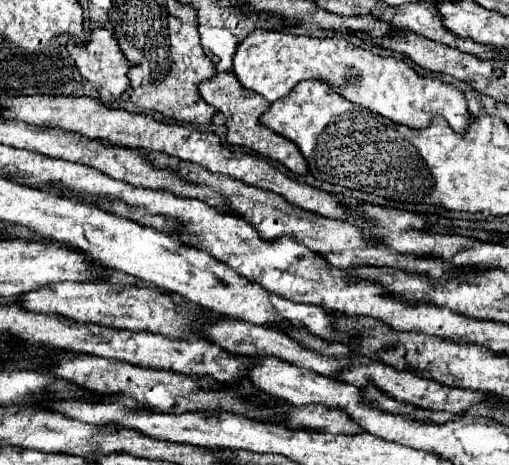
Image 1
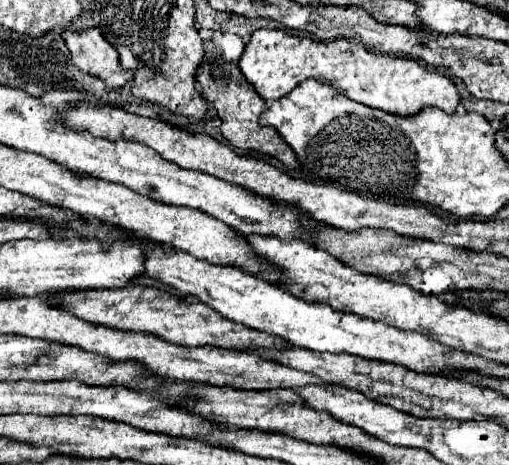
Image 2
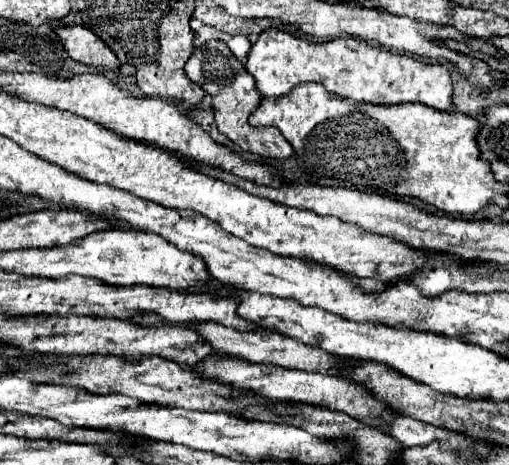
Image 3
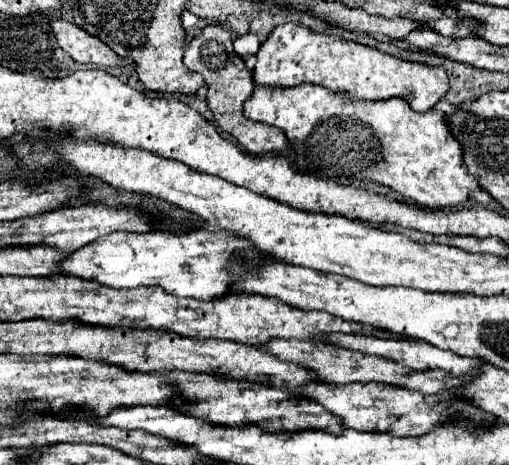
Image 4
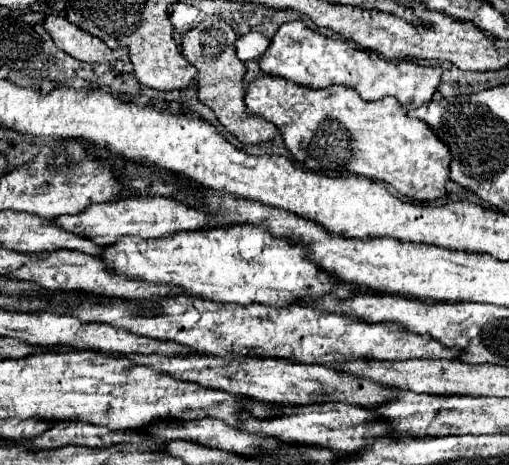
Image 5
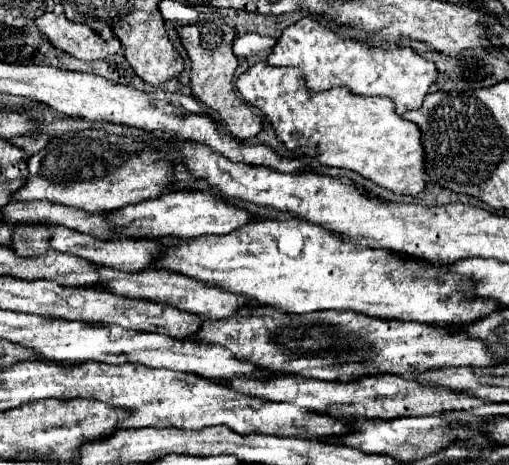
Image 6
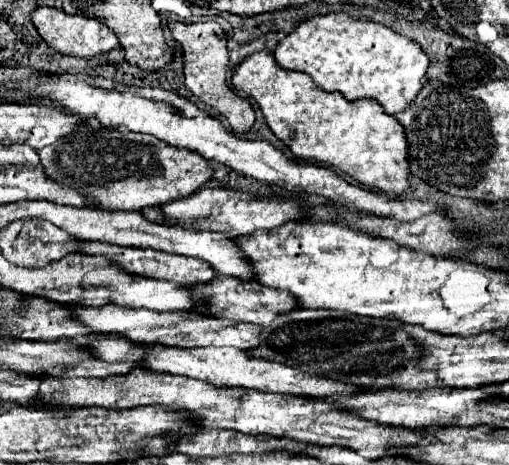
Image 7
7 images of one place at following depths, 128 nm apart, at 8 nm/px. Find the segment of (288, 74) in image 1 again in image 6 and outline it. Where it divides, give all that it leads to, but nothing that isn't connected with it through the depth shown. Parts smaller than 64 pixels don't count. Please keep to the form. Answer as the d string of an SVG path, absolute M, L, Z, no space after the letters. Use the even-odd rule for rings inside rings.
M302 18L290 24L278 38L268 56L270 66L296 66L304 72L310 90L324 92L336 86L346 86L362 96L386 96L394 102L396 114L420 108L430 84L436 80L436 64L422 58L412 48L376 48L366 42L342 36L314 18Z

